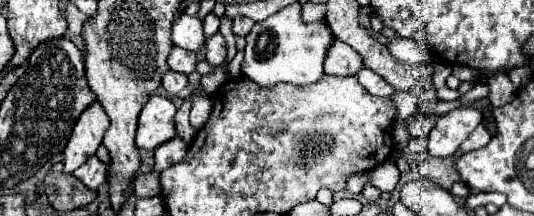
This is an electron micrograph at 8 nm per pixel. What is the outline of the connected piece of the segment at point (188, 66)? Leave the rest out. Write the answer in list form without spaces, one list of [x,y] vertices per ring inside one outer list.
[[[174,47],[170,57],[168,57],[168,65],[172,71],[178,71],[178,73],[184,73],[184,75],[190,75],[196,71],[196,53],[192,51],[182,51],[180,47]]]

